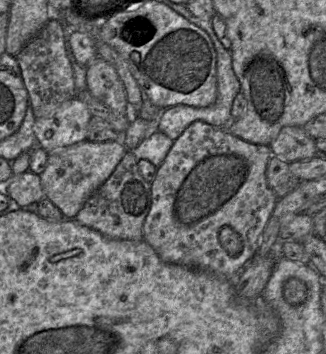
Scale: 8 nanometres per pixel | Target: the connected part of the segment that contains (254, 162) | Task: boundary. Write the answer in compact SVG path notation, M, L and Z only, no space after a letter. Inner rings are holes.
M194 121L182 134L174 140L162 164L157 167L156 175L151 183L151 206L143 223L143 241L147 242L160 259L166 263L184 266L190 269L210 272L216 276L229 280L235 276L255 255L259 247L259 240L262 232L272 215L276 201L278 200L275 193L269 187L266 179L266 168L272 151L269 145L254 144L247 142L224 128L218 128L202 121ZM223 226L231 227L237 232L242 240L242 251L238 255L230 255L219 243L218 234Z

